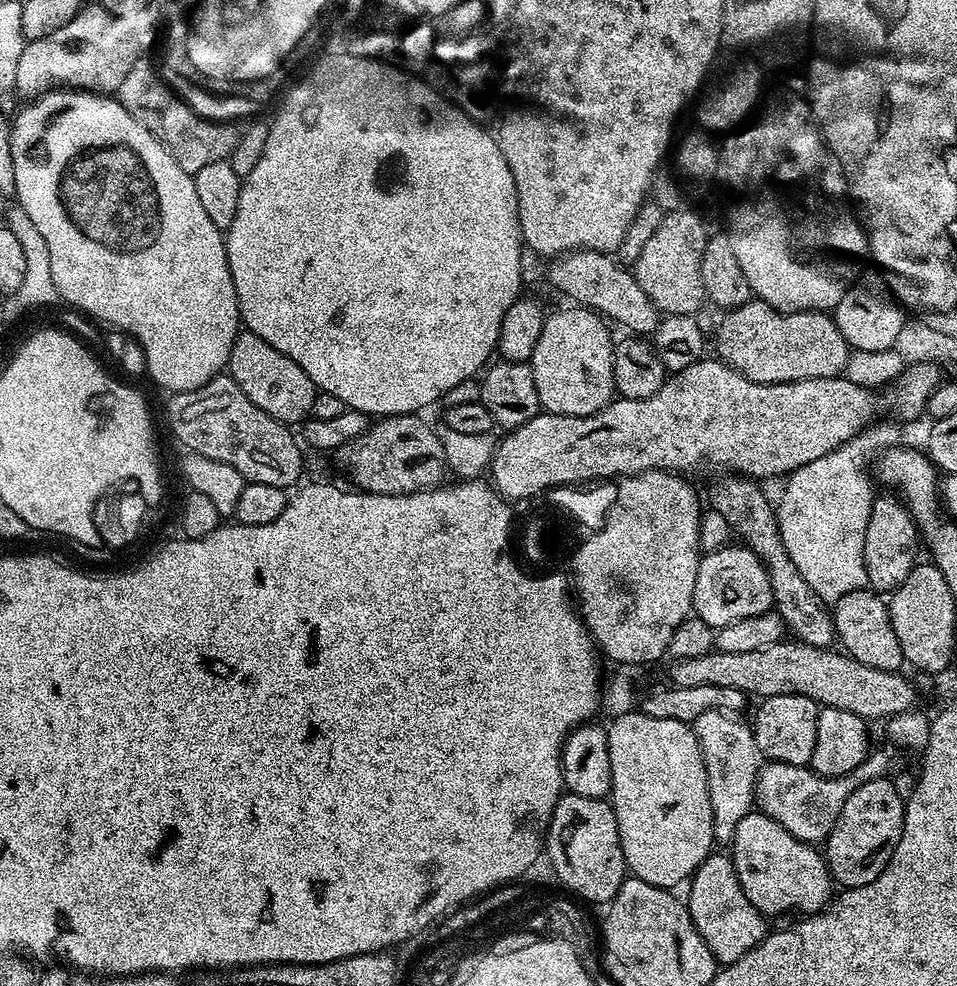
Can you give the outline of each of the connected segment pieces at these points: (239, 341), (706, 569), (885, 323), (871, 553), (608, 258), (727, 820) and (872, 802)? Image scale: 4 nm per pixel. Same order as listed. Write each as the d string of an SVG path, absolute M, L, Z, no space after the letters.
M241 331L230 350L226 372L234 382L238 382L242 394L246 394L258 410L266 410L270 418L289 426L300 426L311 417L318 391L314 382L310 382L306 370L302 370L298 362L286 358L286 354L278 354L278 350L274 350L270 342L262 342L258 334Z
M725 546L709 552L698 566L698 578L694 582L692 612L713 630L738 622L742 618L760 616L773 607L770 578L762 562L747 546Z
M871 271L857 276L834 309L834 319L842 338L846 338L849 349L857 352L895 349L896 340L906 325L905 309L893 296L889 281L879 271Z
M892 494L875 497L872 501L870 521L863 539L863 564L869 587L876 592L888 594L896 590L909 577L915 565L918 529L902 500Z
M592 250L570 252L553 259L549 264L552 264L548 268L549 282L562 295L569 296L573 305L591 308L613 325L616 323L629 328L632 334L652 334L659 327L662 313L654 306L654 302L650 302L650 298L646 298L646 292L638 286L635 275L609 253Z
M711 708L706 714L698 714L691 725L706 766L706 782L714 818L714 841L717 845L728 846L734 838L734 830L738 830L738 822L742 822L742 818L746 818L756 804L756 778L760 775L762 757L751 723L743 724L735 715Z
M888 778L866 782L846 798L846 806L842 806L842 814L838 814L838 822L834 822L834 830L822 848L829 873L841 889L866 886L886 870L894 846L902 838L905 803Z

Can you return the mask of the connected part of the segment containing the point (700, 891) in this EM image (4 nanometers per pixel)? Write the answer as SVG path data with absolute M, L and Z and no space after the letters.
M713 854L703 860L690 878L687 888L688 916L694 922L702 942L706 942L706 946L710 946L710 950L716 956L717 965L738 962L742 954L761 944L768 935L769 921L764 913L752 905L750 898L746 898L736 873L732 871L731 859L727 855Z

